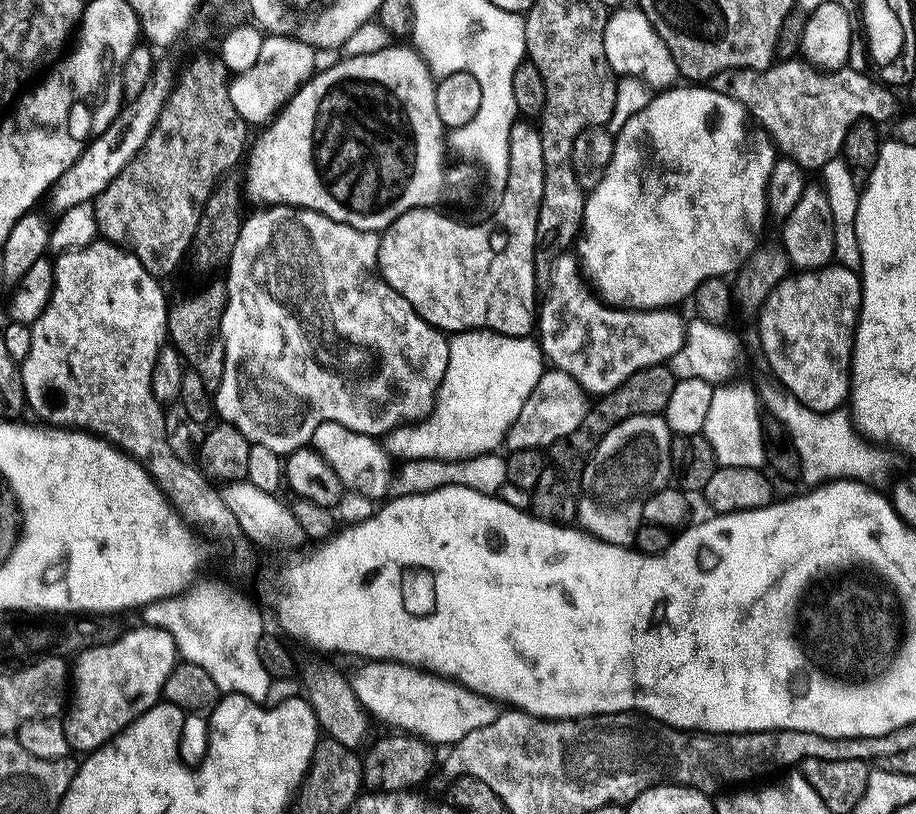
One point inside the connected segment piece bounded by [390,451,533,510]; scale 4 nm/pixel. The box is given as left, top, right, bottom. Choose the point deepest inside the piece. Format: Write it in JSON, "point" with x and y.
{"point":[487,473]}

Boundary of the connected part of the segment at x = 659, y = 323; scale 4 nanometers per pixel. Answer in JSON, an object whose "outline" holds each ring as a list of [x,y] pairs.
{"outline":[[[572,250],[563,252],[557,260],[551,261],[548,293],[545,296],[543,293],[542,303],[538,308],[538,343],[543,359],[555,371],[570,374],[584,387],[585,392],[593,397],[603,398],[638,370],[671,361],[672,356],[678,354],[678,350],[684,345],[686,320],[668,306],[637,310],[632,306],[611,308],[610,305],[603,304],[608,302],[601,299],[591,287],[580,288],[580,264],[574,253]]]}

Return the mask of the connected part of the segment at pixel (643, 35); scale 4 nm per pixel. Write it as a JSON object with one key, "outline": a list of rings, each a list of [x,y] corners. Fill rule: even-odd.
{"outline":[[[639,6],[617,8],[609,15],[604,31],[604,49],[608,64],[617,77],[633,76],[634,79],[656,88],[652,90],[667,90],[677,83],[678,73],[674,58]]]}

